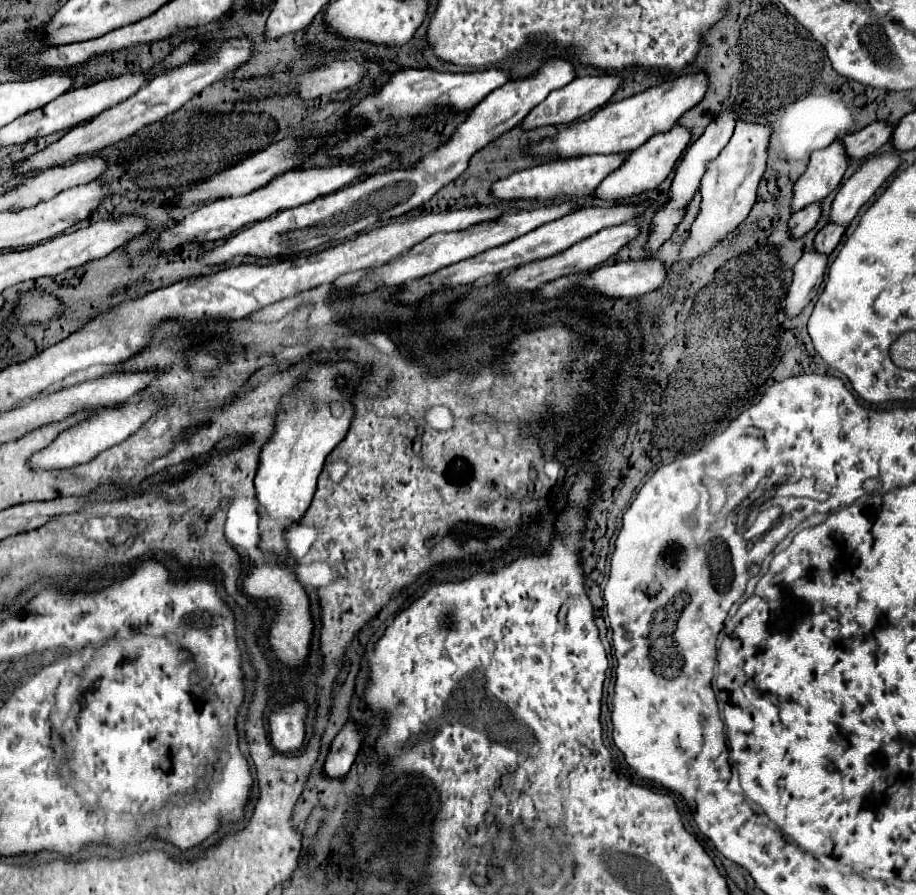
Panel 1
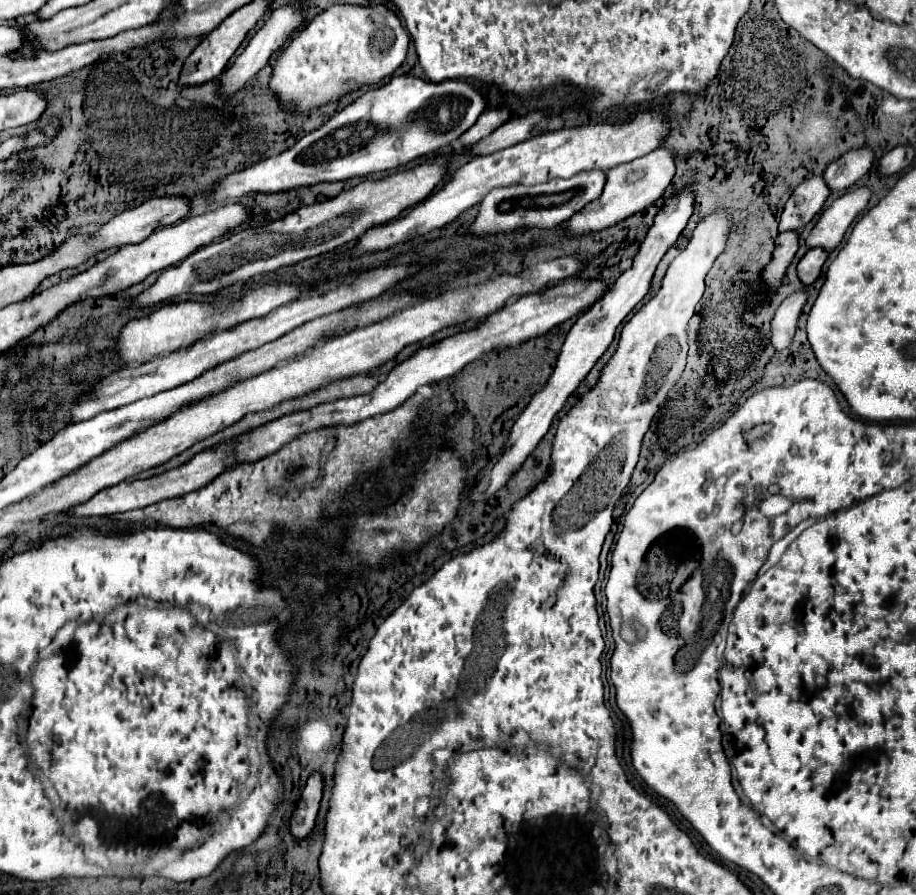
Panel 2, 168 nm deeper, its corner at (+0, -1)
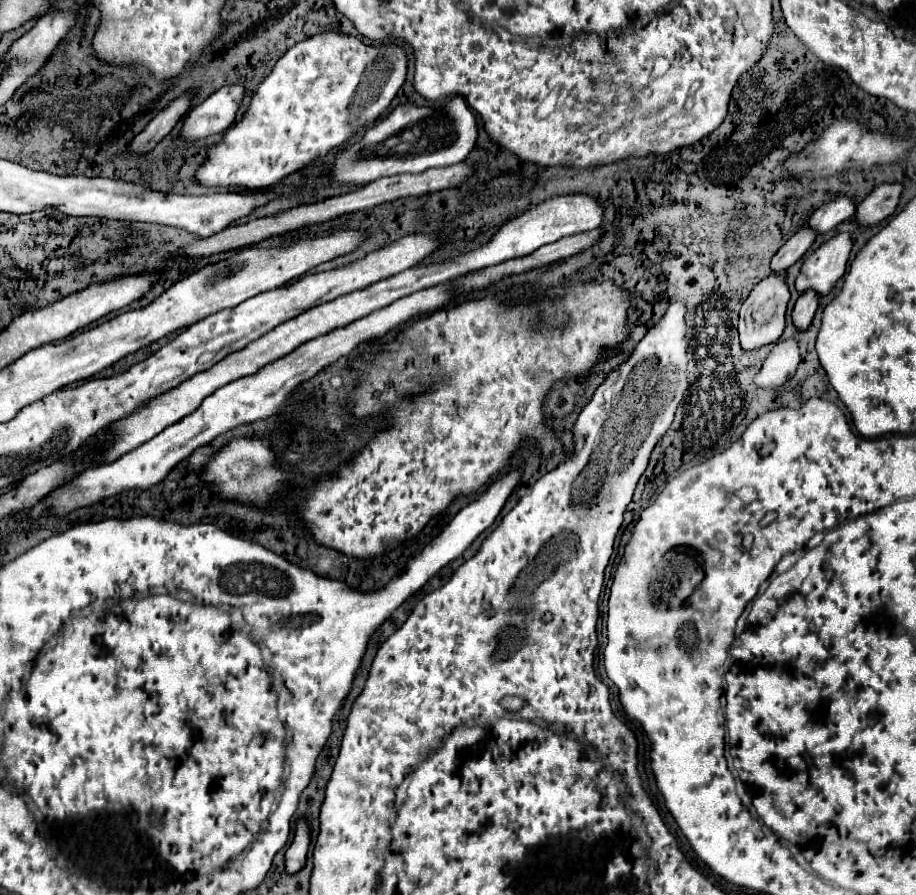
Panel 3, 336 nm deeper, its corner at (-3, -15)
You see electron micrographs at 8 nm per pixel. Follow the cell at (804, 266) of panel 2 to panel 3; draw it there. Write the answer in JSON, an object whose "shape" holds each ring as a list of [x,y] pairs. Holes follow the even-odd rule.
{"shape":[[[810,291],[810,293],[800,293],[798,301],[796,301],[796,307],[792,311],[792,319],[794,319],[794,325],[796,329],[806,329],[810,323],[812,323],[812,317],[818,309],[818,297],[816,297],[816,291]]]}

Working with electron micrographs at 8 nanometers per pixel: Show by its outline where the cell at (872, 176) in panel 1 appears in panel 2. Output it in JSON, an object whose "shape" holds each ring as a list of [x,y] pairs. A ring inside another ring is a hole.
{"shape":[[[859,187],[835,199],[833,205],[829,205],[821,213],[813,231],[805,239],[807,249],[821,247],[825,251],[833,251],[843,241],[845,231],[849,229],[853,219],[867,207],[869,197],[871,197],[871,191],[867,187]]]}

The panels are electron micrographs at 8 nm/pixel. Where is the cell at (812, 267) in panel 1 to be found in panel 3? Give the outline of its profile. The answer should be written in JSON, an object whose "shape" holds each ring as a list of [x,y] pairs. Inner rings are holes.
{"shape":[[[780,339],[768,353],[760,373],[754,377],[754,383],[758,387],[780,387],[794,375],[798,363],[800,363],[798,341]]]}

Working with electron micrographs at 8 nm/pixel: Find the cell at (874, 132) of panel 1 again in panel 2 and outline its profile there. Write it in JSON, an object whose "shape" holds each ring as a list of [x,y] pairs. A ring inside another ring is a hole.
{"shape":[[[863,147],[845,153],[841,159],[833,161],[823,173],[823,181],[829,191],[845,191],[855,185],[873,165],[873,151]]]}

